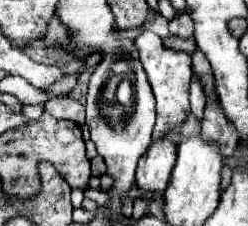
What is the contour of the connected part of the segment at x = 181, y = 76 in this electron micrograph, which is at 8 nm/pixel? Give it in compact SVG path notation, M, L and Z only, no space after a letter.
M145 31L135 39L135 47L139 51L139 61L147 73L149 85L153 89L155 101L157 101L157 125L153 131L153 137L165 135L171 127L183 123L187 119L189 111L189 79L191 79L191 55L185 51L167 49L159 35Z

